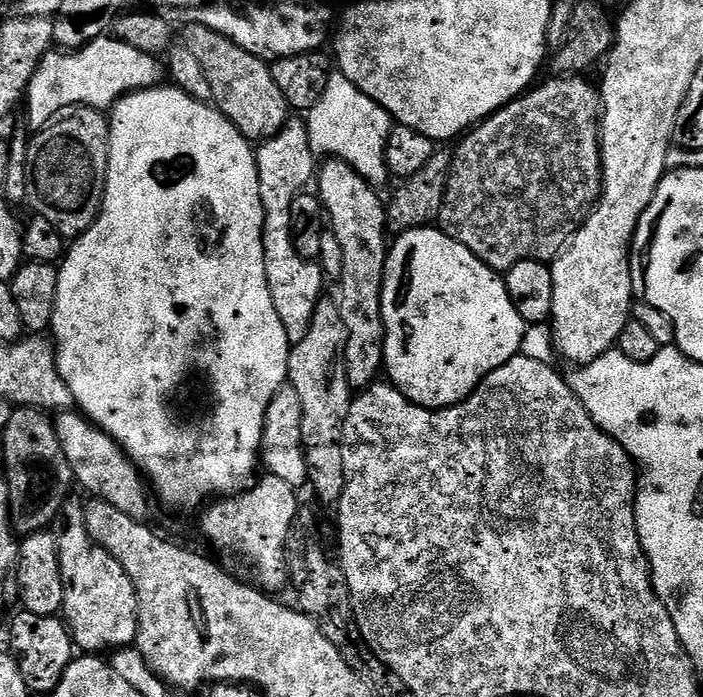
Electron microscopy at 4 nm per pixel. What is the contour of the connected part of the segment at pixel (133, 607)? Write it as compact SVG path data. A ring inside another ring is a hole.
M79 499L65 500L56 515L54 531L64 587L62 619L72 634L73 645L84 654L108 654L115 649L135 645L140 603L134 582L130 582L130 574L122 570L118 558L90 538L84 505Z

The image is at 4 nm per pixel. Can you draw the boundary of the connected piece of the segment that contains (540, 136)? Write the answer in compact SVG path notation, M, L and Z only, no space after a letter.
M580 74L551 79L545 84L537 83L524 95L492 113L454 148L452 173L439 223L450 238L459 240L487 268L501 274L507 274L518 262L555 260L600 201L604 186L600 161L600 89Z

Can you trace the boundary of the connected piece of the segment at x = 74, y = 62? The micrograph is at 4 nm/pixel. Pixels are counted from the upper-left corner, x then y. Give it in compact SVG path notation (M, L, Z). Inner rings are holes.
M108 34L99 36L84 48L50 51L42 58L28 87L26 109L28 108L29 126L27 127L32 130L46 128L53 123L57 114L75 109L77 106L111 109L116 101L123 96L129 96L131 92L157 87L161 83L160 72L162 76L162 64L157 57Z

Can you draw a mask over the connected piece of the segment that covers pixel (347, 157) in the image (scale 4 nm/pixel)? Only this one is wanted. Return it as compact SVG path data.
M338 70L333 71L326 94L322 94L318 106L307 113L306 123L310 146L317 157L341 160L354 166L354 170L358 170L358 174L362 174L362 178L366 178L366 182L373 186L389 183L386 138L390 138L392 133L393 118L386 109L378 106L378 102L374 102L374 98L362 94L362 90L358 90L350 78Z

